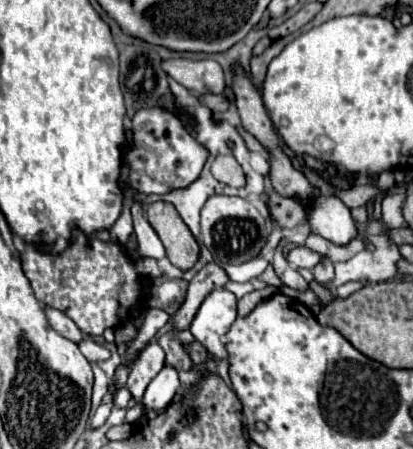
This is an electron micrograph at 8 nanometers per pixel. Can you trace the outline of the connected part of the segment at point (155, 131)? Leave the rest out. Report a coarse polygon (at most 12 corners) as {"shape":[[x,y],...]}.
{"shape":[[163,107],[139,109],[129,187],[165,195],[199,179],[209,151]]}

